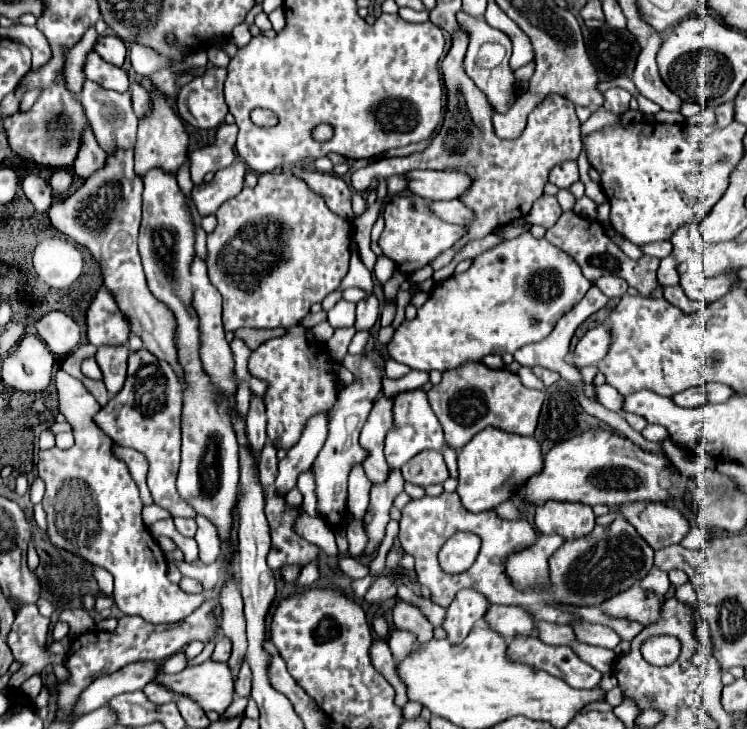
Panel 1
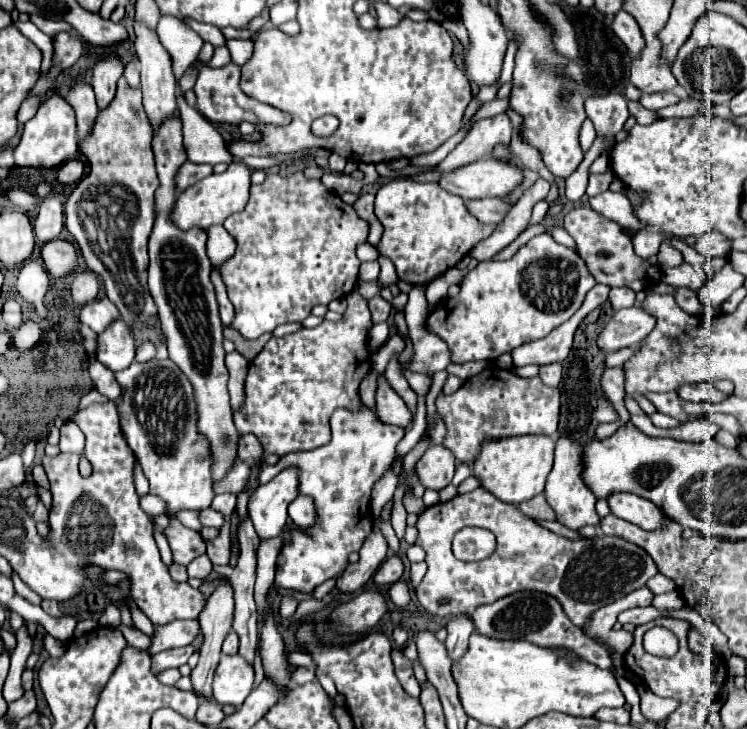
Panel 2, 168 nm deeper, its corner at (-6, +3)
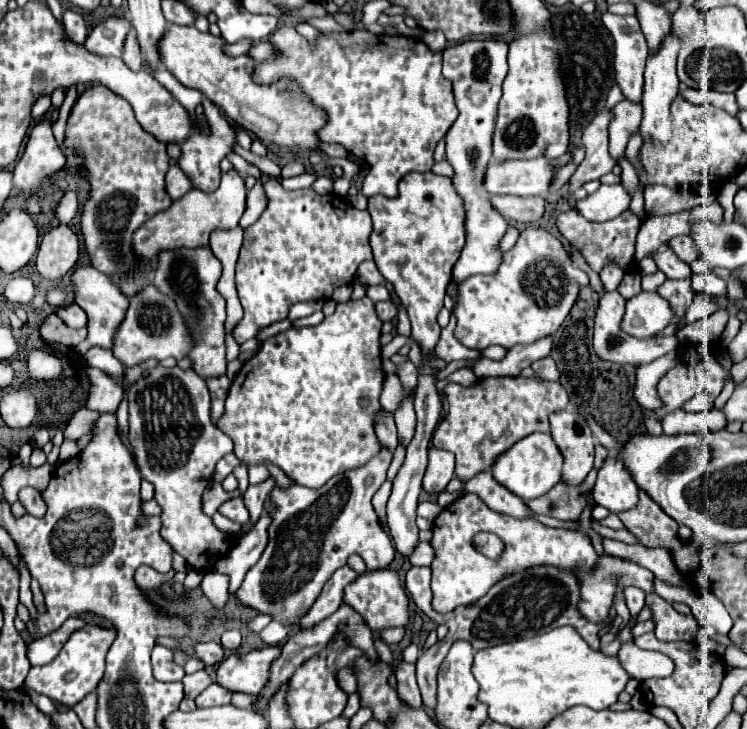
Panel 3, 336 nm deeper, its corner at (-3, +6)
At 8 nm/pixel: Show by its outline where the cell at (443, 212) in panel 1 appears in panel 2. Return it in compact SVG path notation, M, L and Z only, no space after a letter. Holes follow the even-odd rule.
M486 198L486 200L468 200L466 206L470 212L484 224L500 224L504 216L510 212L512 204L502 198Z

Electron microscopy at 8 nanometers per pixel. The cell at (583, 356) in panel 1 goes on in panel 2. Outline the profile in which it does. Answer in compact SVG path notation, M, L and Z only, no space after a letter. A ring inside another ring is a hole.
M640 306L618 310L600 334L600 348L614 352L626 346L640 344L656 326L656 318Z

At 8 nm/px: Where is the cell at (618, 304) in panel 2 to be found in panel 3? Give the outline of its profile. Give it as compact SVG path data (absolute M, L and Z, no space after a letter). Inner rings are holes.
M611 291L611 293L605 293L599 301L599 309L597 309L597 315L595 315L595 335L593 335L593 347L597 351L597 355L605 361L611 361L611 363L621 363L621 365L635 365L635 363L651 363L663 355L667 355L669 351L673 351L679 341L677 337L651 337L651 339L637 339L637 337L631 337L627 333L621 333L619 329L619 323L623 319L623 313L625 313L625 303L627 299L619 293L619 291Z

